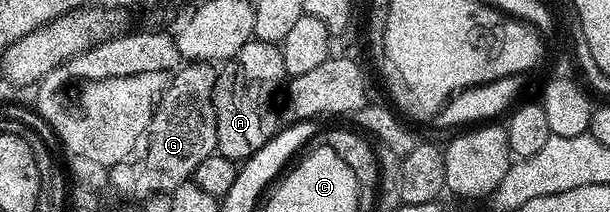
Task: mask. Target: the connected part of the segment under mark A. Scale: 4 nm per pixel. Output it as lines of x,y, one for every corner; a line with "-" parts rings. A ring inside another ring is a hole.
251,41
221,64
218,80
214,86
214,112
216,113
217,154
235,161
243,161
256,153
265,142
280,130
280,115
274,112
274,94
283,86
287,78
281,46
273,43

